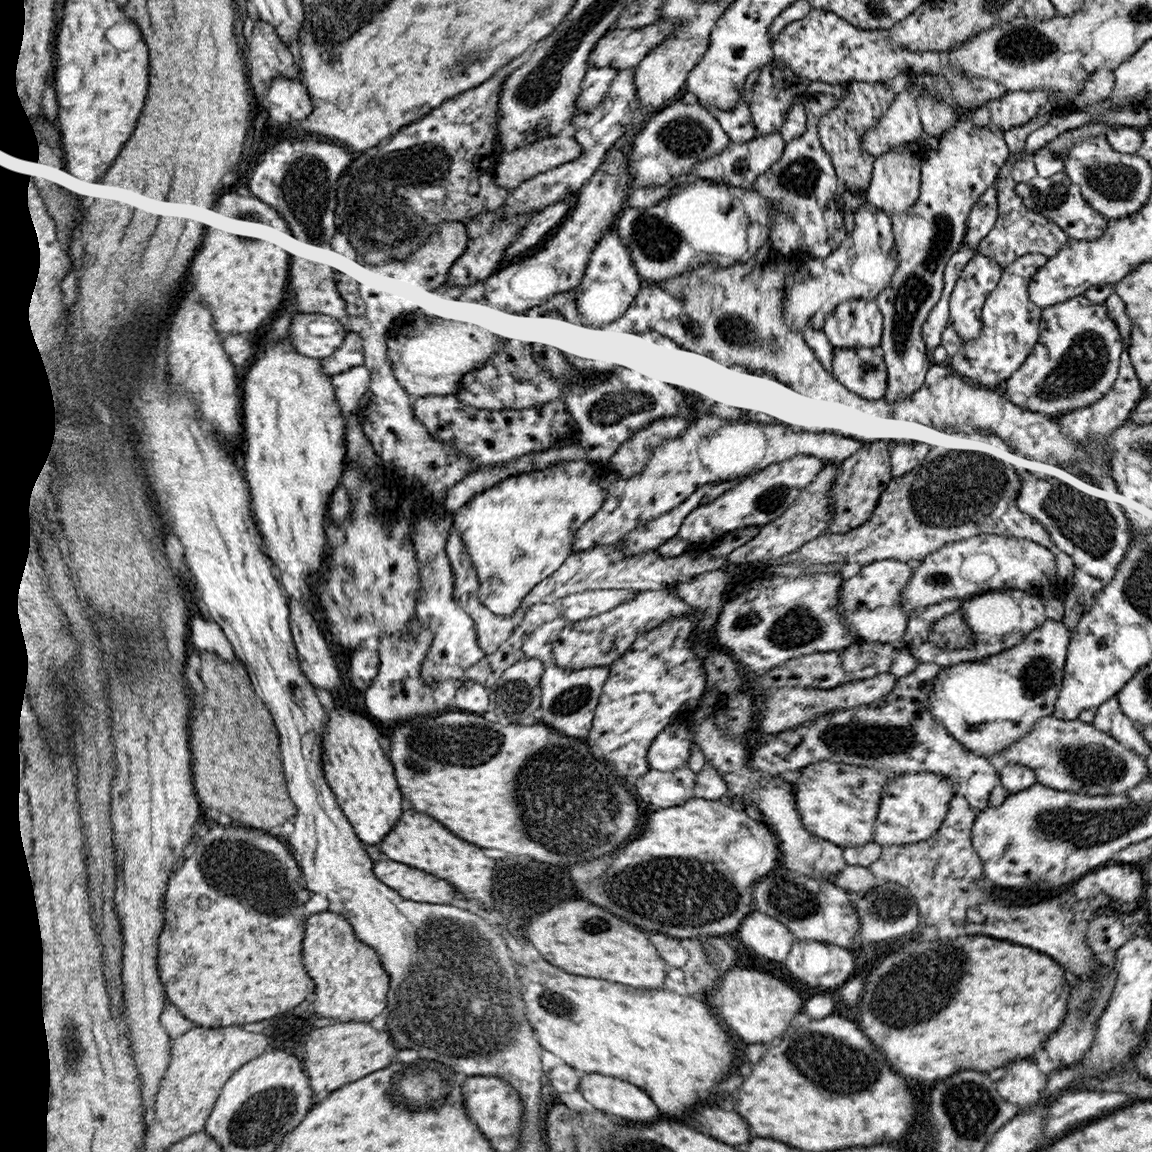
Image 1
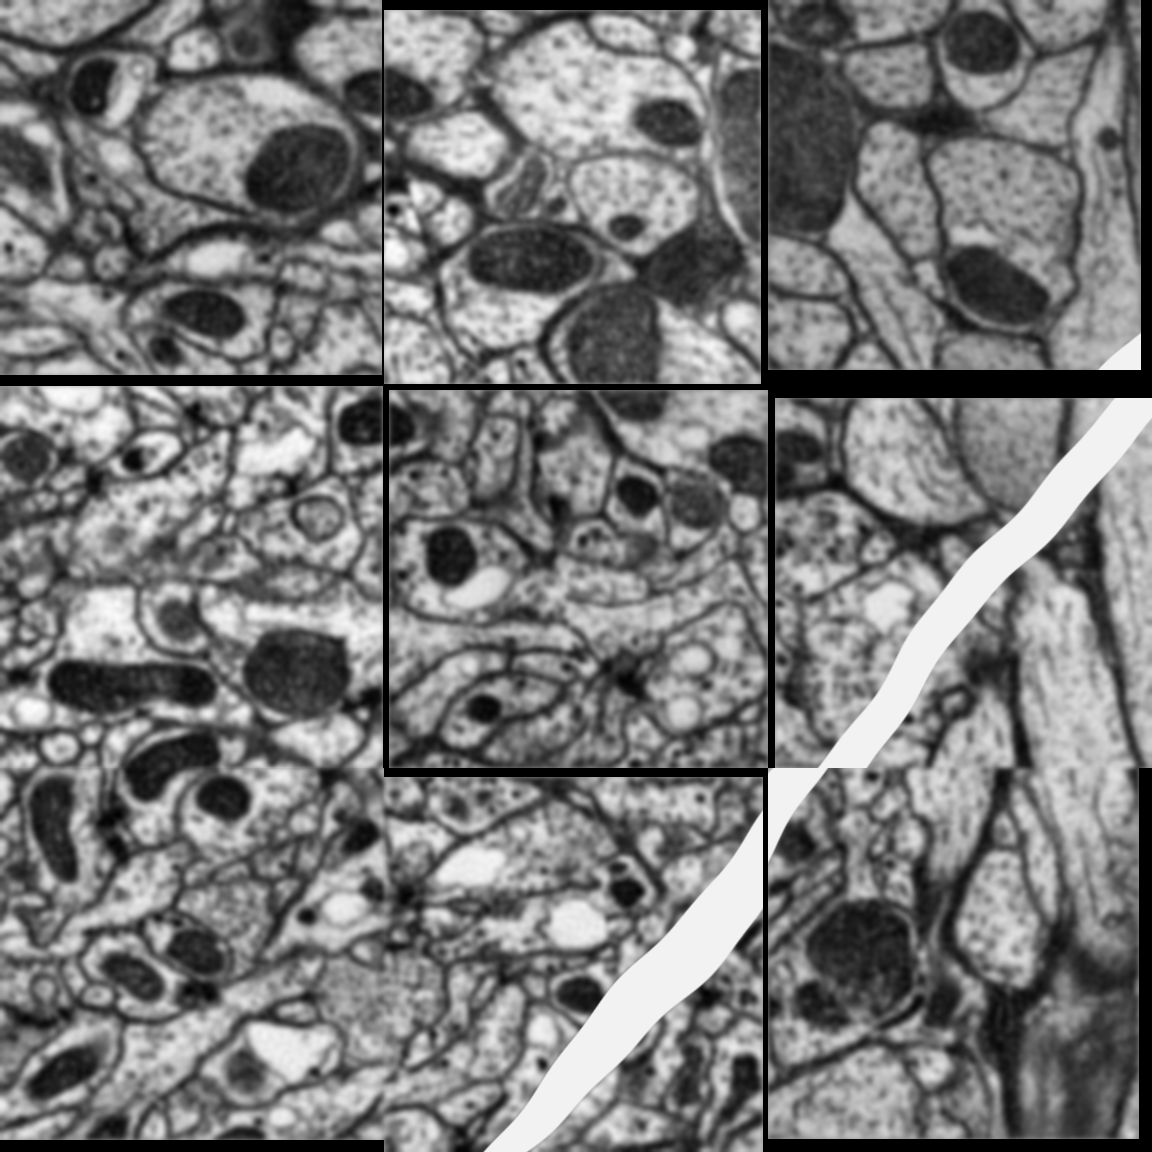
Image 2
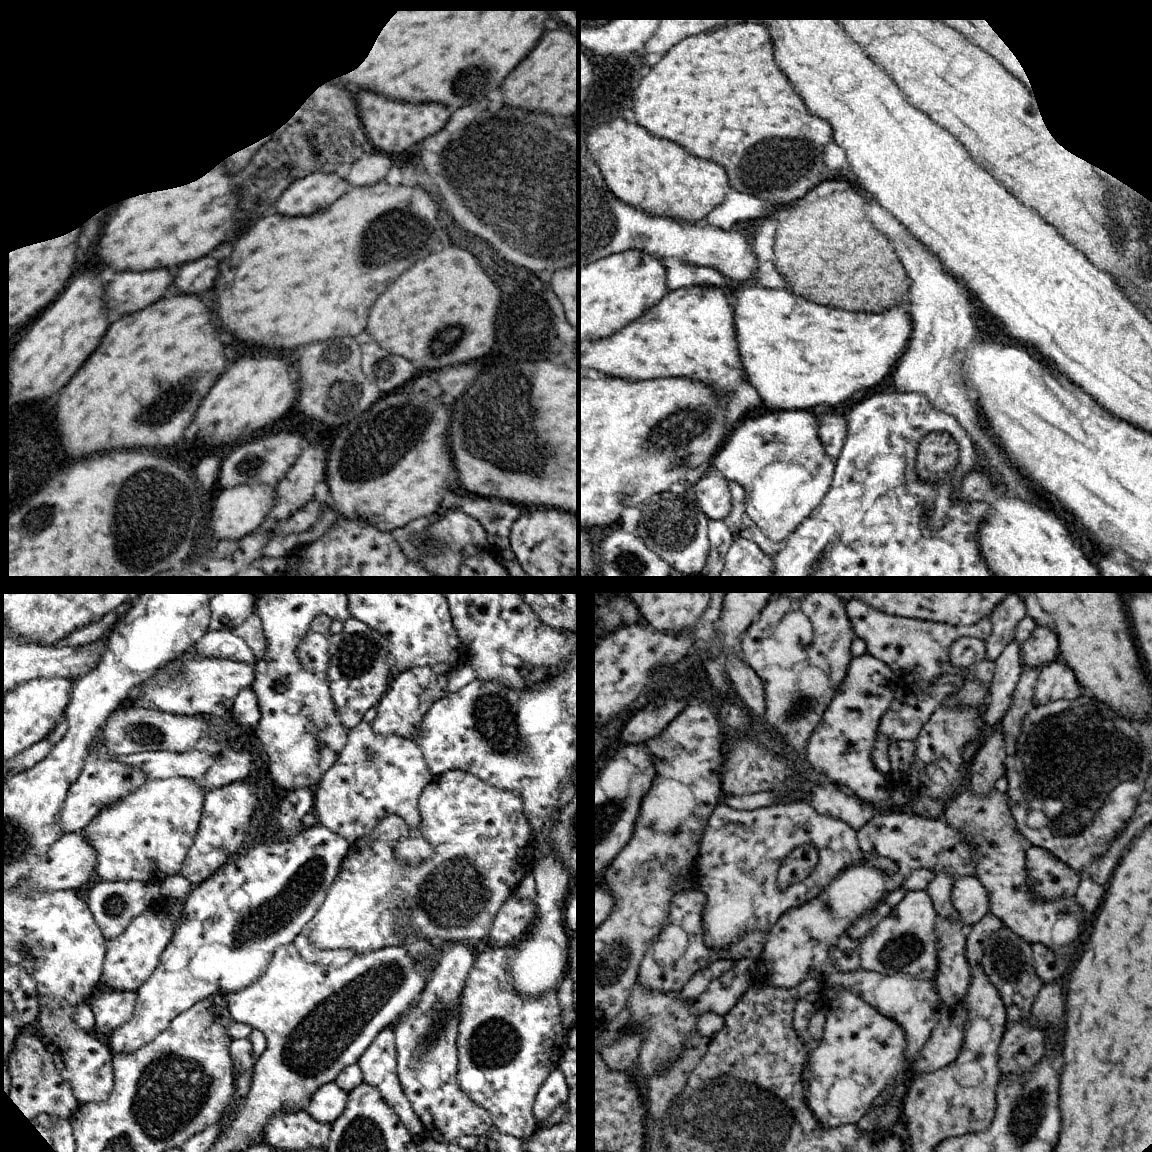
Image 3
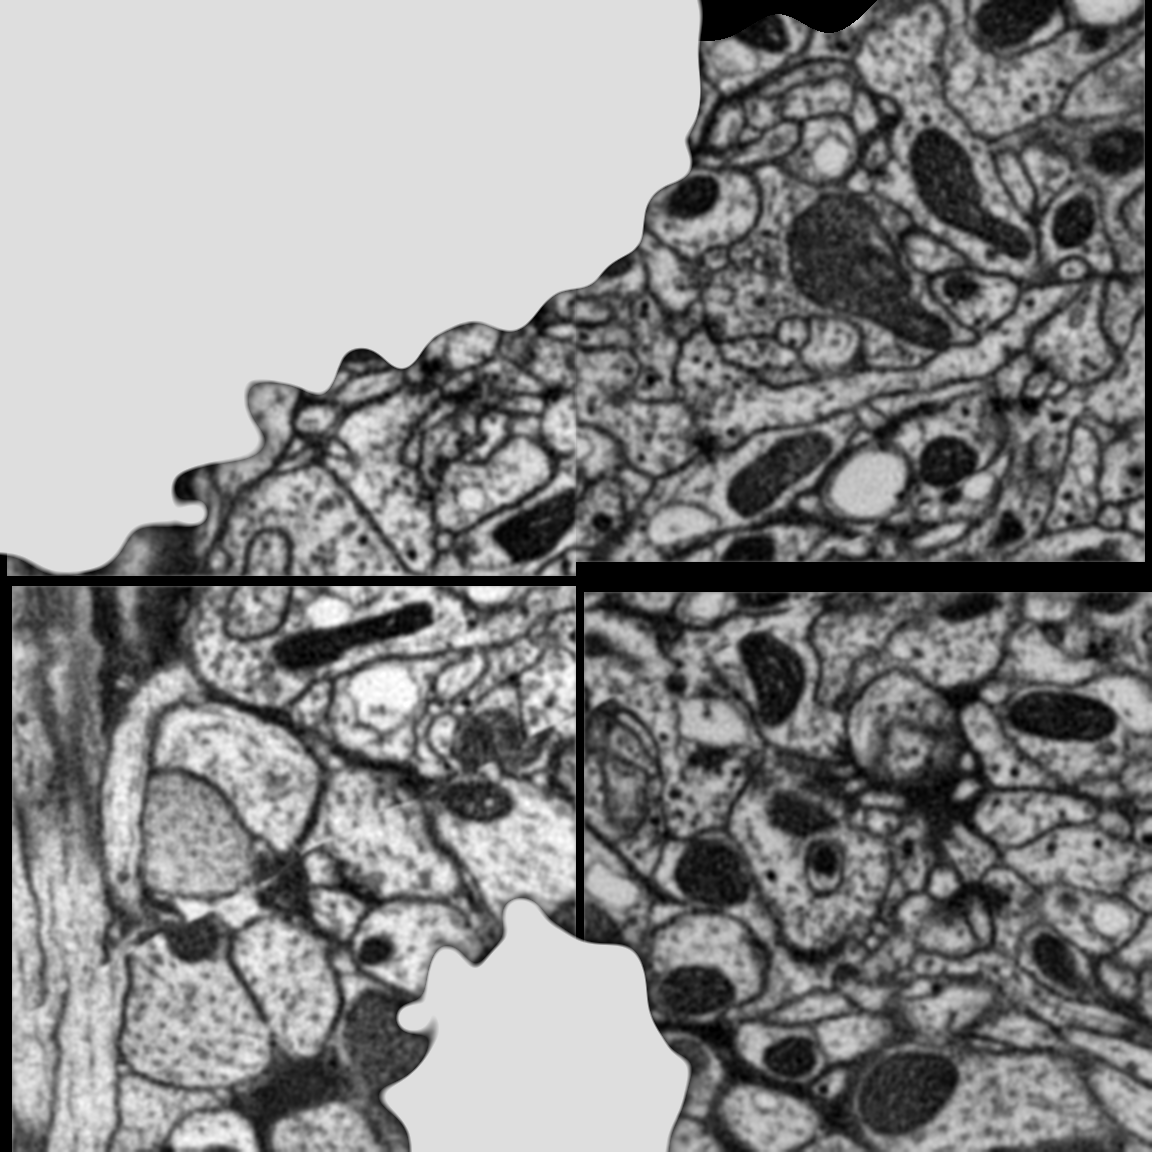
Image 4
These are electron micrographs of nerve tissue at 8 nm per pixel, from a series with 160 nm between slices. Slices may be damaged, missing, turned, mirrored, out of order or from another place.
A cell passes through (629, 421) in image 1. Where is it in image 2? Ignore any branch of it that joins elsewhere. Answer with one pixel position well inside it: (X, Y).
(622, 792)

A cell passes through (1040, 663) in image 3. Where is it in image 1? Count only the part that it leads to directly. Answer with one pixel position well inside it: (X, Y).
(318, 336)

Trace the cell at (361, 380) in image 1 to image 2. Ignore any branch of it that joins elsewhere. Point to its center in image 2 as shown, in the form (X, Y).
(887, 804)

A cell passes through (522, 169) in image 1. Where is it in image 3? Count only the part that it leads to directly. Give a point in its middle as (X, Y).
(970, 899)

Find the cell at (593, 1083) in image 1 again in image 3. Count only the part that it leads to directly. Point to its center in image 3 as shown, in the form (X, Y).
(311, 192)

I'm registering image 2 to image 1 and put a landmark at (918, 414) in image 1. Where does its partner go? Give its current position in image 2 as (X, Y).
(338, 746)

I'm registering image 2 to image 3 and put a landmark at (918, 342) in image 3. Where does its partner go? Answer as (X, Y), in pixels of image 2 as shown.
(1039, 560)

